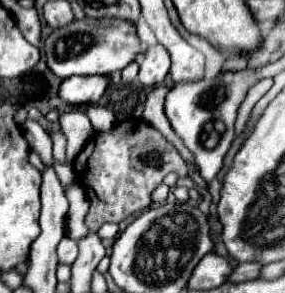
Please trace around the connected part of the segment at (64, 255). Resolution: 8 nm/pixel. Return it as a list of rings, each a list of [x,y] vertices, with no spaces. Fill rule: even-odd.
[[[64,236],[62,242],[58,244],[58,262],[60,262],[60,264],[70,264],[70,266],[72,266],[72,260],[76,260],[76,256],[78,256],[76,240]]]

